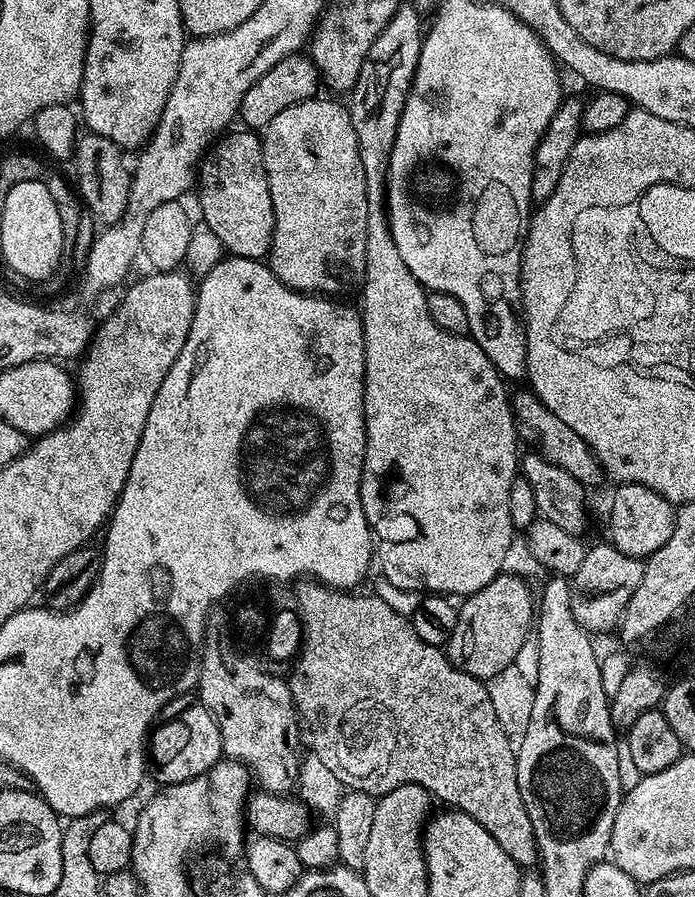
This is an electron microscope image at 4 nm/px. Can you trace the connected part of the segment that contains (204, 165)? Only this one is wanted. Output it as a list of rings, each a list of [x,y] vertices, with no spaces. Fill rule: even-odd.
[[[229,131],[221,135],[205,152],[204,159],[200,161],[198,169],[200,212],[204,215],[203,227],[209,228],[214,238],[222,242],[224,251],[229,257],[241,256],[247,260],[263,261],[268,255],[274,238],[274,206],[270,198],[270,186],[266,182],[264,145],[261,137],[255,131],[243,131]]]

